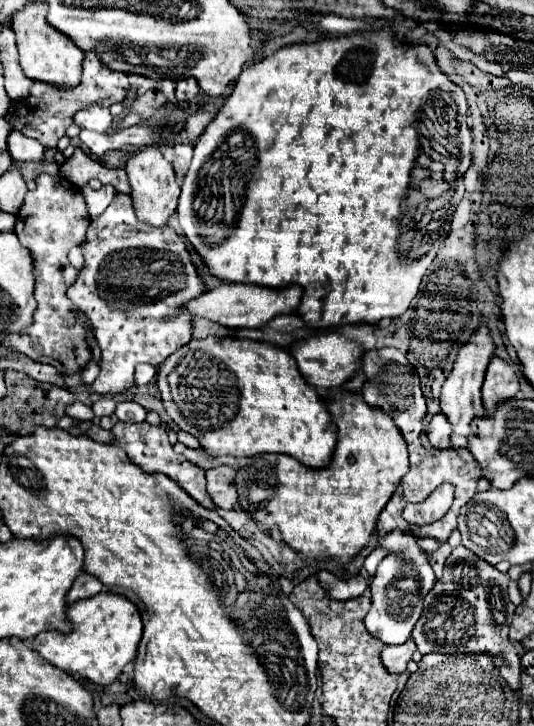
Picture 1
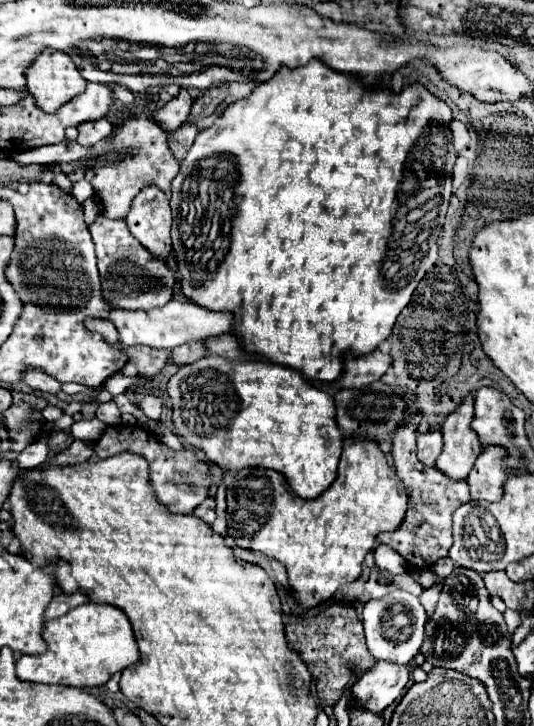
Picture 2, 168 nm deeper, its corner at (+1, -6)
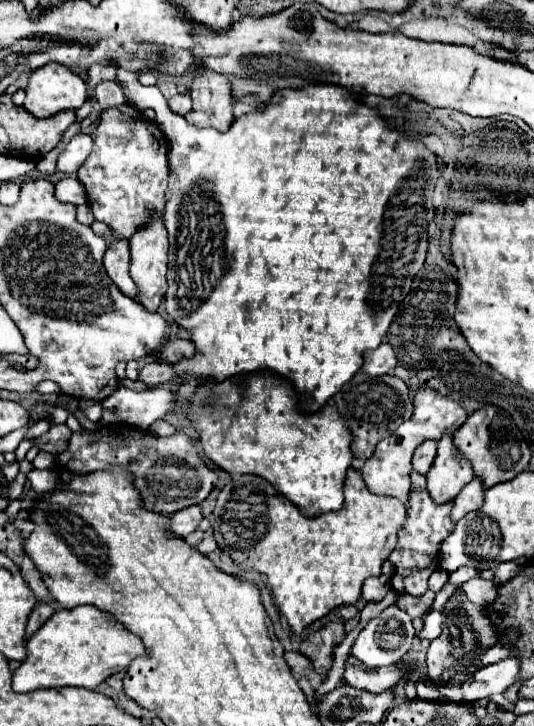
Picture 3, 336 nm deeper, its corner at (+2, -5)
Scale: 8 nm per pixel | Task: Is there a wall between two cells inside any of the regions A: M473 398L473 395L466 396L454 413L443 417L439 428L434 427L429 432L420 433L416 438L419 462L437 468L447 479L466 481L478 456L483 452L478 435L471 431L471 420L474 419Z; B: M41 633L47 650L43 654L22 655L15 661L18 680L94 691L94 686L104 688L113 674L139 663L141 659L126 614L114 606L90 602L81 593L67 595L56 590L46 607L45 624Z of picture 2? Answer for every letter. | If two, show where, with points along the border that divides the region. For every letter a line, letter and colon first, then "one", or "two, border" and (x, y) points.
A: two, border (439, 428), (438, 430), (442, 434), (442, 449), (435, 460), (435, 466)
B: two, border (87, 601), (54, 619), (45, 621)

